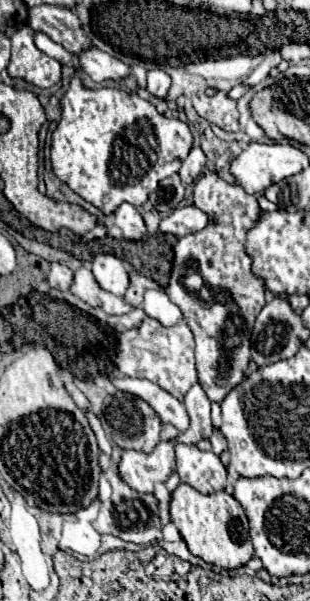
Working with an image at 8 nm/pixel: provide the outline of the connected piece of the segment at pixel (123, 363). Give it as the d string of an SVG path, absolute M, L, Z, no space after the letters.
M145 317L139 329L131 331L113 331L117 339L117 355L115 367L127 377L141 377L153 381L155 385L169 391L173 397L183 401L185 393L197 383L195 359L193 359L193 333L185 323L177 323L173 327L163 327L159 321Z

